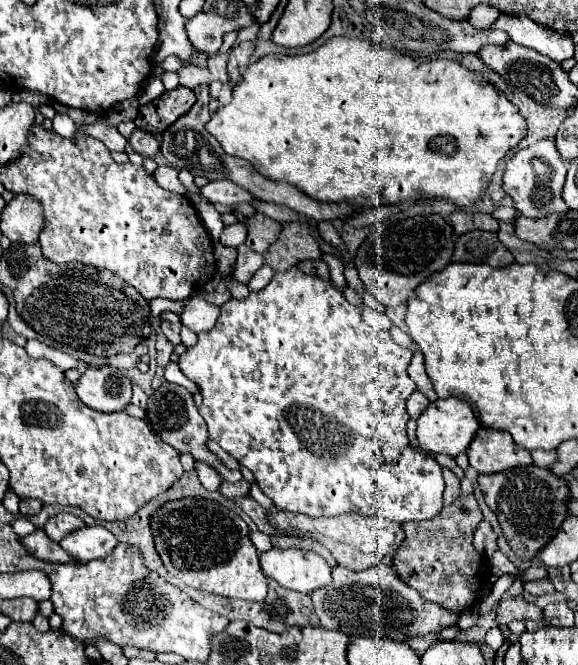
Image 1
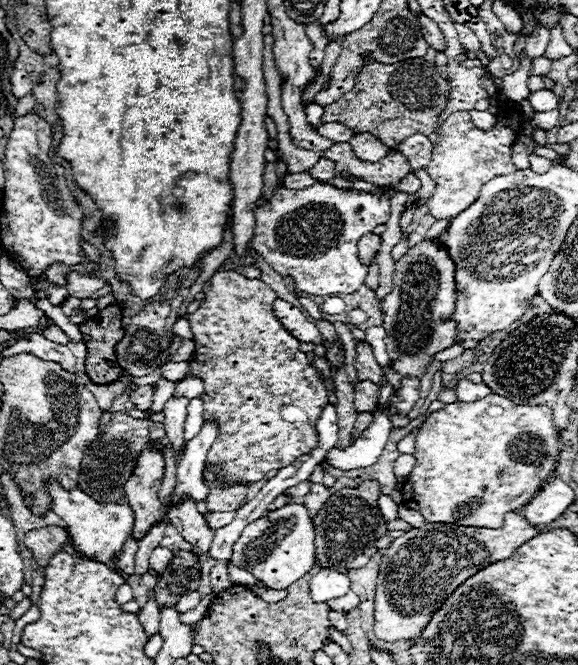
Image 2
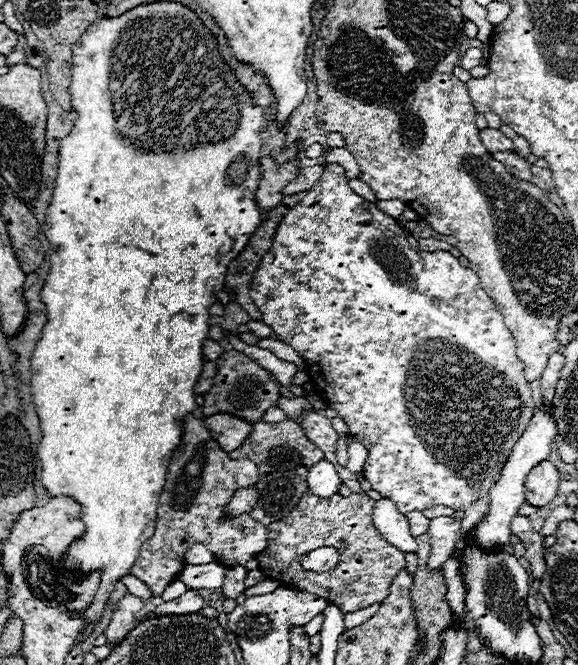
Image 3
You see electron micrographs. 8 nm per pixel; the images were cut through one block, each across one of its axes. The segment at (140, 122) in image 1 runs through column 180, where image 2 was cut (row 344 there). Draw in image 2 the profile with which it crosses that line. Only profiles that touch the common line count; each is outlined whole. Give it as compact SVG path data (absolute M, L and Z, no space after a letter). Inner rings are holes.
M108 306L100 310L90 320L78 324L78 328L88 346L86 354L88 378L94 384L110 384L118 380L124 374L114 354L116 344L122 340L120 306Z

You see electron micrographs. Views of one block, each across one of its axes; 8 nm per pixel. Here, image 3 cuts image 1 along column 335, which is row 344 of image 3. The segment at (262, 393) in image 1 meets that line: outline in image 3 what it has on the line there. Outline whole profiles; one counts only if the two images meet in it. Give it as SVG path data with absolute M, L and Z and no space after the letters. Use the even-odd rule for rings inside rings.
M326 164L320 180L310 188L308 196L300 200L294 208L286 212L280 226L276 228L276 236L272 240L272 248L262 256L258 270L252 278L250 296L256 308L262 312L262 320L270 326L276 338L288 346L292 346L306 364L306 372L310 374L310 382L316 388L316 394L338 412L348 424L348 434L368 450L368 458L364 462L364 478L372 484L372 490L380 492L382 498L388 498L396 504L398 512L422 512L432 506L450 506L452 510L462 510L462 536L480 522L480 518L490 508L488 490L500 478L500 472L512 452L512 446L522 436L526 426L534 414L534 398L528 380L524 378L524 364L516 356L516 338L502 322L502 314L498 312L492 298L480 286L480 278L470 270L460 266L458 258L448 251L424 252L420 250L417 239L402 232L394 218L380 212L374 202L362 200L348 186L348 178L344 178L344 168L340 164Z

